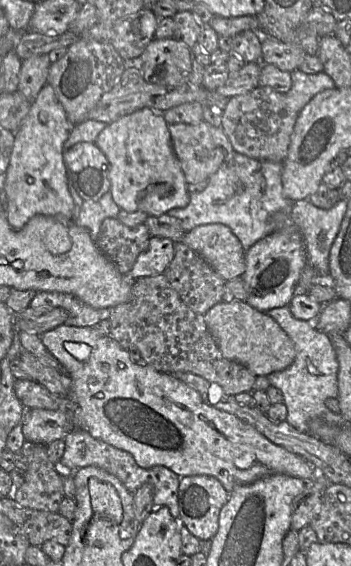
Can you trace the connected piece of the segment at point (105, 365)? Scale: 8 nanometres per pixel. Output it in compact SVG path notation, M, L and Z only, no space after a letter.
M62 324L40 337L48 351L59 361L61 369L71 379L68 397L73 406L71 412L26 409L20 424L28 445L47 445L64 438L74 429L82 429L94 438L130 453L140 467L164 466L179 477L211 476L216 478L228 493L239 485L250 484L274 474L285 474L303 480L314 479L319 474L309 461L274 444L237 416L208 404L196 390L188 387L173 374L161 372L147 363L134 362L126 349L109 335L100 334L94 326Z

